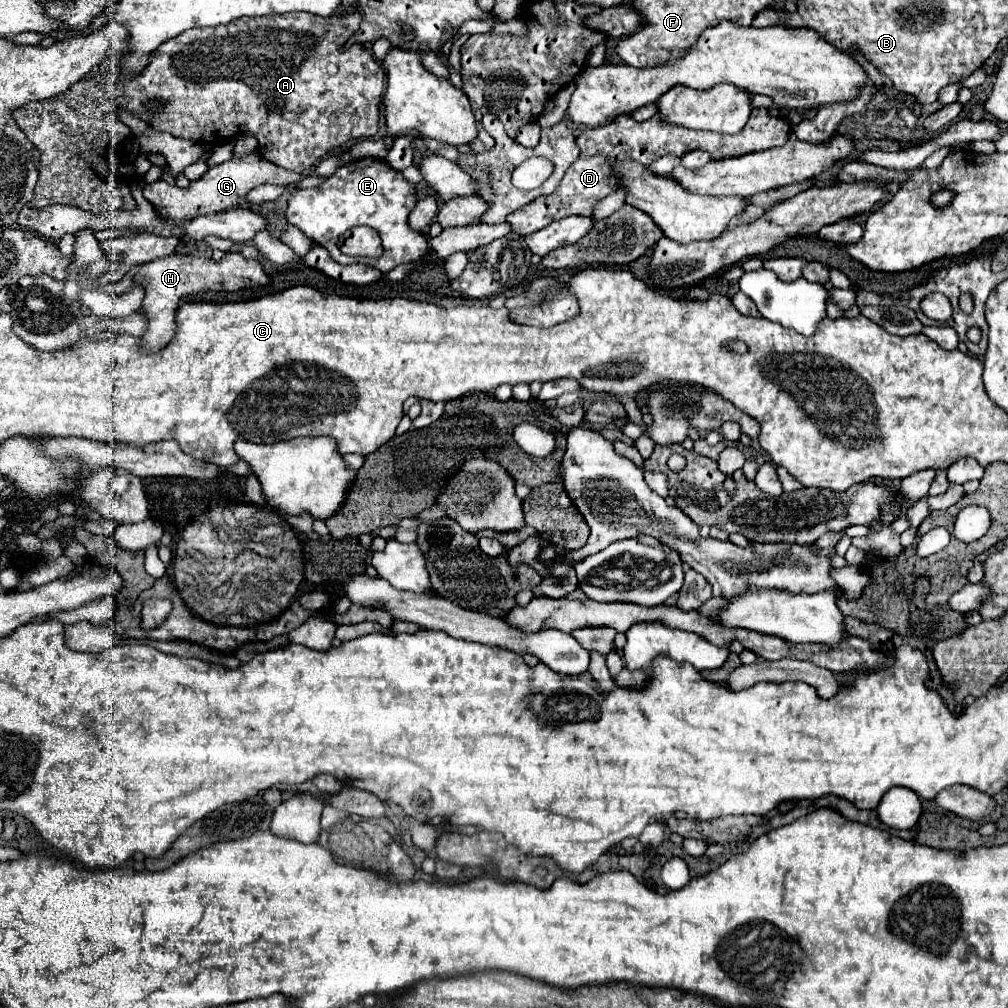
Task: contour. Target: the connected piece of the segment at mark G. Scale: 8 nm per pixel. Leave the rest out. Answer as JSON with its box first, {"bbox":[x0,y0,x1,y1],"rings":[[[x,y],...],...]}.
{"bbox":[145,154,303,224],"rings":[[[249,154],[241,158],[231,158],[223,164],[217,164],[209,168],[199,180],[191,182],[187,188],[173,186],[165,180],[157,180],[153,184],[145,184],[145,198],[153,204],[157,214],[165,220],[173,220],[175,224],[193,220],[201,214],[217,214],[217,212],[227,212],[227,210],[237,210],[249,208],[247,202],[247,192],[253,190],[255,186],[261,184],[296,184],[303,176],[295,172],[287,172],[281,166],[273,166],[273,162],[265,160],[261,154]]]}

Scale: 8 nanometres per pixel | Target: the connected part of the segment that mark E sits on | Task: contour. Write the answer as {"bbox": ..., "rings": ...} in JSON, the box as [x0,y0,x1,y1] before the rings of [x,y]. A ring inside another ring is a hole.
{"bbox":[287,158,429,270],"rings":[[[363,158],[339,168],[333,176],[325,180],[325,184],[317,188],[295,188],[287,206],[287,220],[295,228],[299,228],[311,242],[325,246],[331,258],[339,264],[363,262],[377,270],[393,270],[399,264],[417,262],[421,256],[425,256],[429,246],[427,236],[411,230],[407,224],[407,216],[413,210],[415,202],[415,184],[405,182],[401,174],[393,170],[387,162],[377,158]],[[353,226],[371,226],[379,234],[383,246],[383,254],[379,258],[353,258],[339,252],[339,236]]]}

